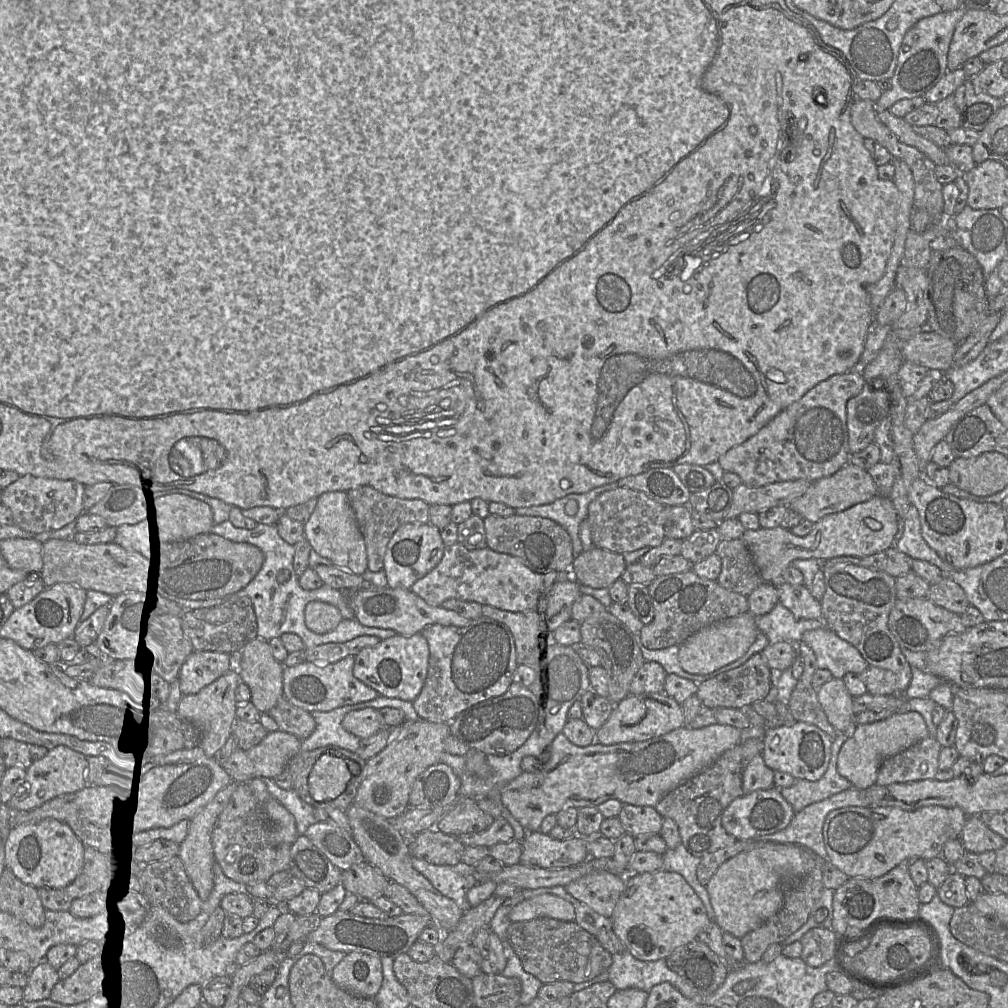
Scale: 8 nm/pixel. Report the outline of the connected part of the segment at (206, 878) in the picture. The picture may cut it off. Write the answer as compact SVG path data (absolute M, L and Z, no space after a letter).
M234 781L225 786L191 819L187 836L180 843L178 855L183 861L187 874L203 902L207 900L213 888L213 867L216 862L212 841L214 827L220 814L228 805L236 786L237 783Z

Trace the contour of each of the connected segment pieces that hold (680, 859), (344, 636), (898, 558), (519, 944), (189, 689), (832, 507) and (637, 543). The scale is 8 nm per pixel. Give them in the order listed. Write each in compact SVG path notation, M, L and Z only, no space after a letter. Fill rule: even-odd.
M683 845L675 849L668 848L663 854L663 870L676 872L684 877L704 904L709 919L713 921L714 911L708 891L706 886L703 886L697 878L697 867L700 859L700 857L694 856L687 851Z
M226 520L219 525L216 524L212 532L234 542L250 543L260 548L264 554L264 562L261 569L247 586L232 596L214 599L216 601L228 600L229 603L236 604L238 598L244 595L249 596L253 602L253 608L257 618L258 638L269 641L273 638L279 638L284 633L293 633L302 639L306 648L312 648L325 643L347 642L363 635L386 639L397 634L397 632L392 629L365 626L354 617L343 619L333 630L326 633L315 633L311 631L305 624L304 611L306 605L311 601L328 603L328 601L319 597L320 595L317 595L319 594L318 592L337 592L337 589L324 584L321 588L306 590L299 585L299 574L295 572L293 566L295 547L287 543L279 535L276 524L258 523L255 528L246 529L236 527L230 520Z
M891 547L885 551L864 557L838 556L824 561L823 566L833 566L841 563L853 564L886 572L888 575L897 578L911 571L913 560L910 556Z
M536 918L513 922L507 930L507 939L523 969L543 984L560 981L577 984L592 980L606 972L613 962L612 954L574 921Z
M194 651L180 673L184 695L195 694L236 666L236 655L216 651Z
M847 464L831 476L812 482L808 490L794 500L789 508L804 519L816 523L828 514L844 511L877 495L878 489L872 476L859 466Z
M619 487L603 492L589 504L586 516L593 545L621 554L644 547L657 547L666 539L665 524L669 507L635 489Z

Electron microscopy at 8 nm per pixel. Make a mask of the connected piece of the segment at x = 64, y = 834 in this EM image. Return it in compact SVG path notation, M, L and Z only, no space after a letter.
M56 819L14 824L5 832L5 864L25 884L35 888L64 888L80 874L85 847L65 822Z

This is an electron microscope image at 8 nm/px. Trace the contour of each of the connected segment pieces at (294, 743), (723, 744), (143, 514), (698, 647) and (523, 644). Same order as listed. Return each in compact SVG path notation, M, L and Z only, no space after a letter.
M269 732L247 752L254 768L254 776L275 779L286 768L289 760L300 750L300 739L284 732Z
M718 722L696 729L682 726L646 741L611 745L596 742L585 747L575 745L567 739L563 732L560 732L550 745L549 761L539 771L523 771L517 778L505 783L500 788L500 800L521 826L532 832L538 831L546 816L556 815L570 807L597 807L612 799L619 800L623 804L655 807L668 792L708 768L725 751L740 742L740 729Z
M113 484L108 493L87 513L101 516L110 527L119 527L124 524L137 524L153 516L153 496L146 495L129 485Z
M749 612L713 623L695 632L679 645L679 663L691 674L712 673L744 656L758 633L756 616Z
M482 605L482 616L503 623L511 631L515 640L518 665L534 666L538 663L538 639L550 633L544 617L539 612L511 612Z

